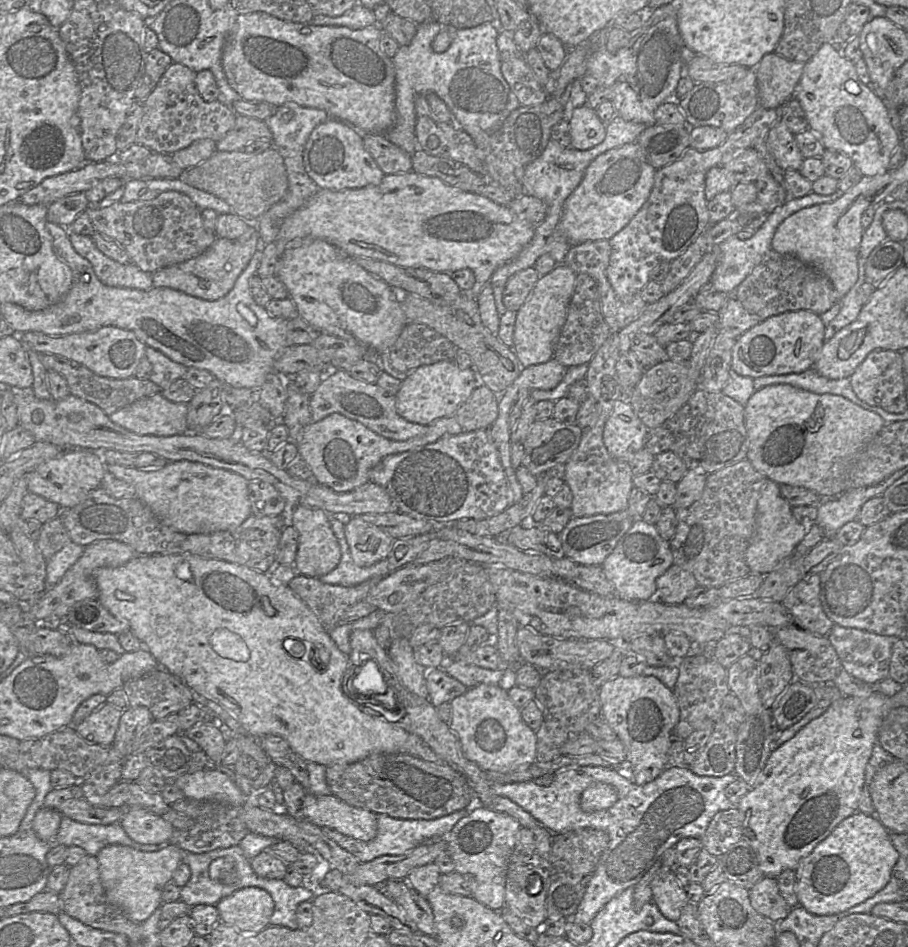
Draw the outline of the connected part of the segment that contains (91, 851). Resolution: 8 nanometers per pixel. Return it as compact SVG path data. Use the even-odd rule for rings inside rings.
M62 817L54 840L54 845L79 846L91 856L96 856L101 849L113 844L129 846L145 852L155 852L164 846L140 844L133 841L120 823L108 825L86 824L67 817Z

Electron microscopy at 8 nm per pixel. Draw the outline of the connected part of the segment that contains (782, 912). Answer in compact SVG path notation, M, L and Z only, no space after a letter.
M763 877L750 890L752 907L774 924L778 924L789 913L790 907L779 893L775 877Z

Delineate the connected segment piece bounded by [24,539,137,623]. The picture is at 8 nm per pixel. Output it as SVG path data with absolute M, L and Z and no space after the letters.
M105 539L85 546L81 557L66 571L61 580L53 587L46 589L45 593L31 604L24 604L28 608L34 621L40 623L48 617L65 619L70 608L77 602L86 599L97 599L98 588L94 578L94 571L103 567L119 567L137 555L128 544L117 540Z

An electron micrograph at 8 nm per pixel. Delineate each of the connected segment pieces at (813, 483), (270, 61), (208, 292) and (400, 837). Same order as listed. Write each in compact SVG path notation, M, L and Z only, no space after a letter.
M789 384L756 390L744 406L749 439L747 458L768 479L812 490L823 499L848 490L848 471L865 446L886 422L847 398L817 394Z
M265 12L239 14L223 47L221 64L227 83L244 100L266 102L276 107L279 107L287 102L294 102L303 107L324 110L329 115L329 118L334 118L342 121L343 123L349 124L362 134L385 134L390 128L394 126L396 122L396 73L392 63L392 58L389 58L380 48L381 34L382 29L377 24L367 26L363 29L352 30L345 26L320 26L308 23L285 21L271 16Z
M248 221L249 226L255 228L255 232L246 242L216 238L213 244L200 255L153 272L153 286L168 287L208 301L222 298L233 288L237 278L247 267L256 251L259 234L254 223L254 221Z
M464 809L431 820L398 819L386 814L377 814L377 834L370 841L354 839L326 826L320 828L327 837L357 857L361 863L366 863L383 855L406 854L429 839L445 837L452 830L454 825L467 814L468 812Z

